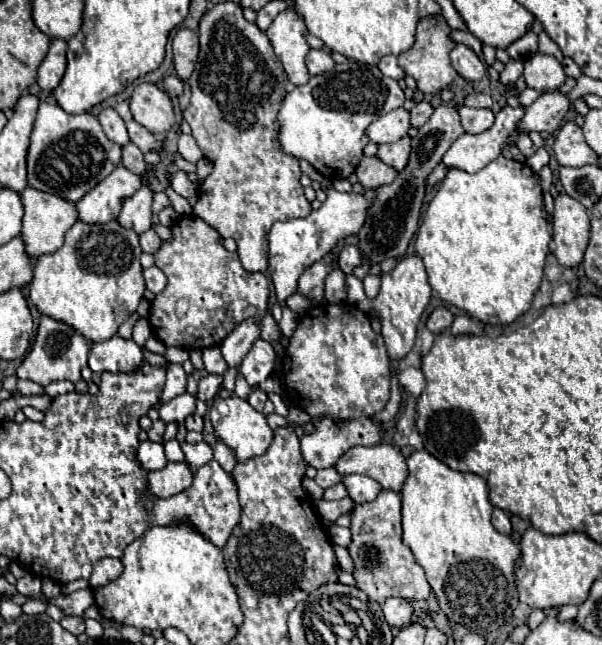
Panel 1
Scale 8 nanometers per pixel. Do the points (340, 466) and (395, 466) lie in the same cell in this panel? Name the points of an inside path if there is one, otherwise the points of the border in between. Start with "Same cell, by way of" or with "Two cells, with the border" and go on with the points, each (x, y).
Same cell, by way of (365, 461)

